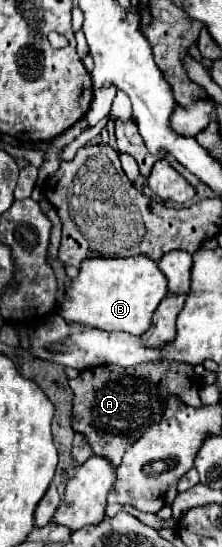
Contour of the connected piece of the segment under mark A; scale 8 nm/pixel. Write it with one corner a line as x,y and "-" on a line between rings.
161,361
127,369
103,365
81,371
77,379
69,381
69,387
73,391
73,431
85,437
93,455
109,459
113,467
119,467
125,449
161,419
169,397
179,397
181,403
195,409
201,407
197,393
201,389
201,377
187,363

